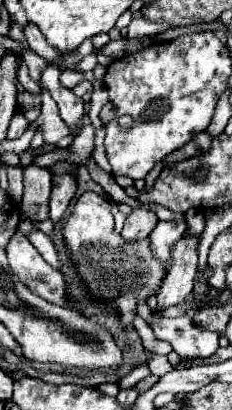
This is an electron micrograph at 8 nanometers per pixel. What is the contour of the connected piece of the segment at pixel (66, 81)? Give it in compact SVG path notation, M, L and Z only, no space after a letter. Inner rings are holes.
M65 69L61 73L61 85L65 85L67 89L73 89L77 83L83 81L83 75L85 73L81 73L81 71L69 71L69 69Z

